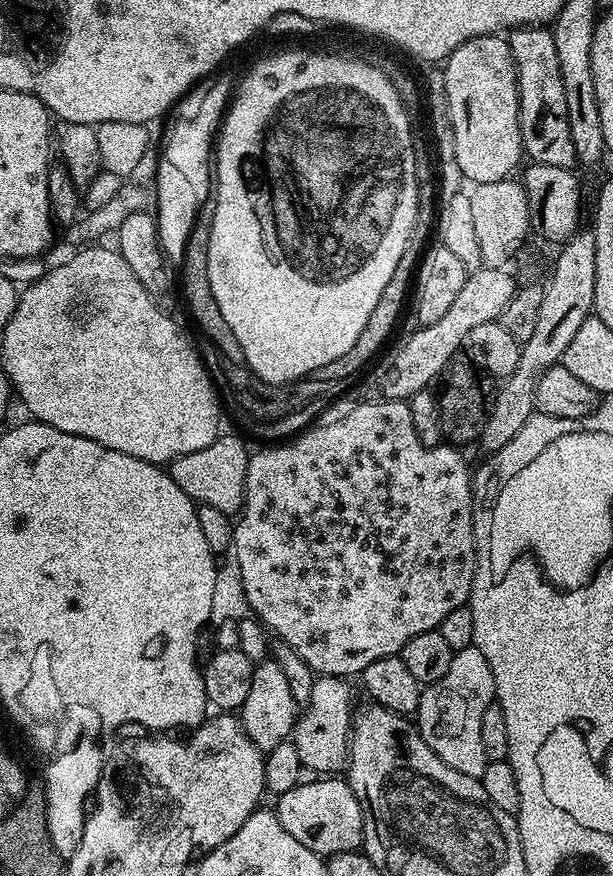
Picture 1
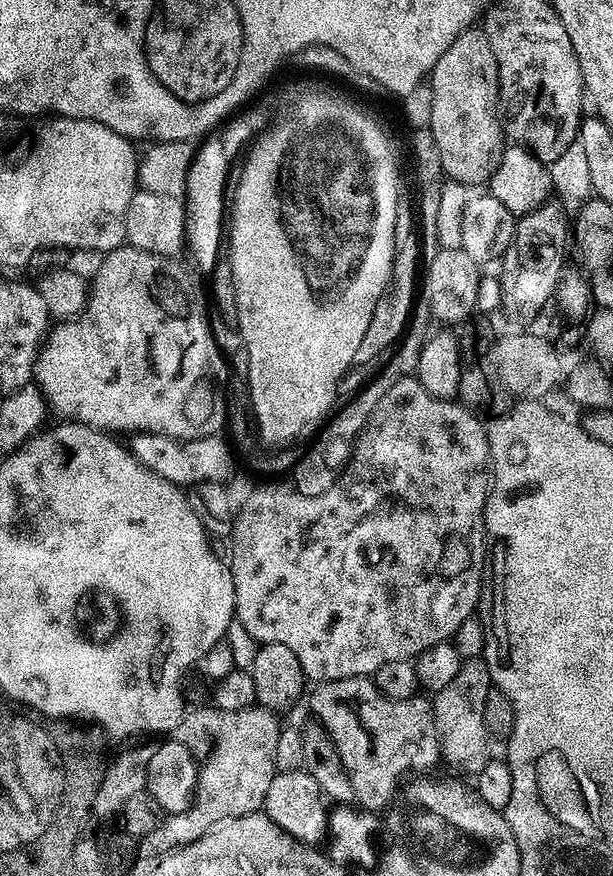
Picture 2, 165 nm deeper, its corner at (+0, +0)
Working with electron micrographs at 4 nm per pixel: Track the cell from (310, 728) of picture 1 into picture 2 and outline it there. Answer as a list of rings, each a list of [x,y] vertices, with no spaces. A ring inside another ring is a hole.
[[[367,676],[325,680],[313,688],[316,689],[312,692],[311,715],[330,734],[338,750],[338,758],[342,760],[345,774],[350,780],[350,786],[354,786],[355,803],[361,809],[383,809],[393,799],[392,790],[396,786],[396,776],[402,775],[408,767],[424,768],[441,759],[440,743],[436,741],[436,728],[432,722],[432,706],[423,695],[417,694],[410,700],[391,700],[378,691],[375,679]]]

